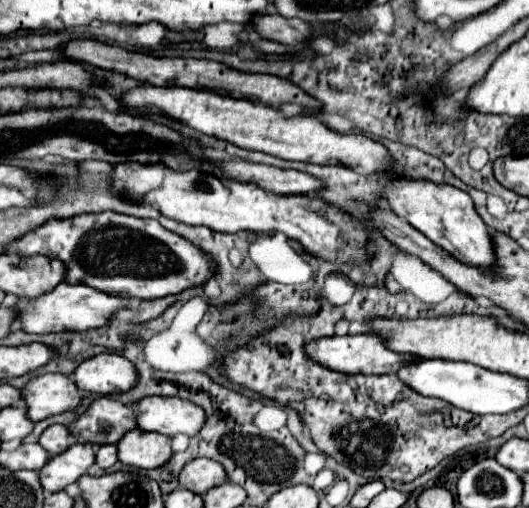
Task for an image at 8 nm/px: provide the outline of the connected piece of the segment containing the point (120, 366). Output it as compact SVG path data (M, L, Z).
M103 352L83 360L71 374L71 380L79 386L79 390L105 396L105 394L121 394L131 386L135 386L137 382L135 376L137 370L127 358Z

